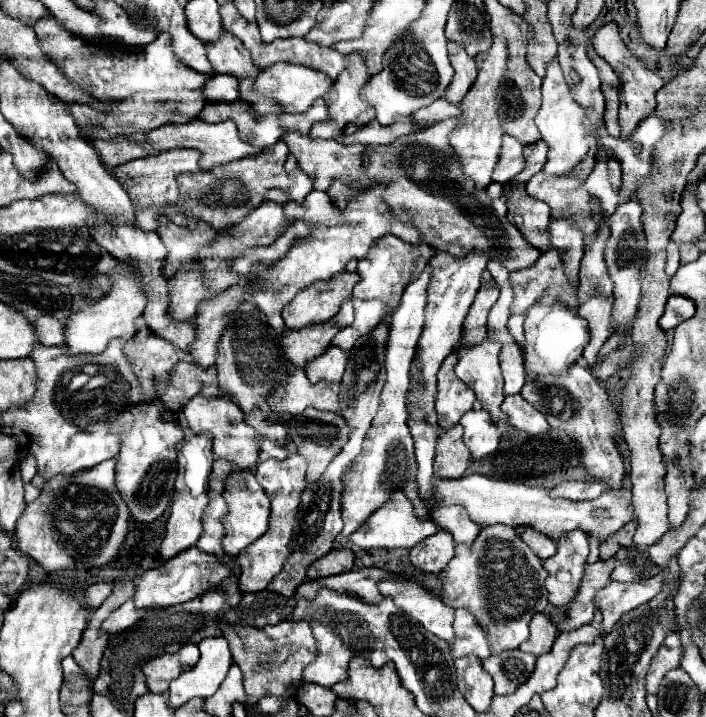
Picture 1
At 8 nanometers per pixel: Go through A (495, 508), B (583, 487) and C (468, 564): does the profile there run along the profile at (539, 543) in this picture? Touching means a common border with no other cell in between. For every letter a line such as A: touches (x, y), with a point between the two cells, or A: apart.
A: touches (538, 531)
B: apart
C: touches (527, 545)

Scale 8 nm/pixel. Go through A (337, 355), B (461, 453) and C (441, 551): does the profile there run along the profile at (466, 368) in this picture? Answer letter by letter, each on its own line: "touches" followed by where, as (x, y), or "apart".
A: apart
B: apart
C: apart

